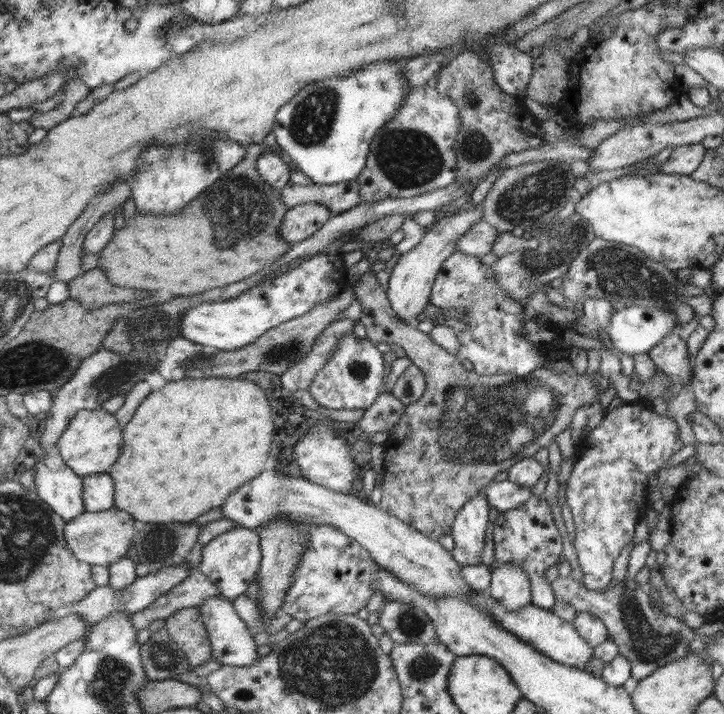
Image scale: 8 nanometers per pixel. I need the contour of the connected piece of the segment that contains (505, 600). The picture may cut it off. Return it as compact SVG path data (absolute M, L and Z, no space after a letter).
M511 562L501 563L490 571L490 583L487 594L497 601L505 612L517 612L530 604L530 582L527 575Z

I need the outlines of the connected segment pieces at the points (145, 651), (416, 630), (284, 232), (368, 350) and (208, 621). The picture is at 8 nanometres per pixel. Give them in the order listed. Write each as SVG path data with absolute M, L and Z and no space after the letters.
M166 628L150 632L150 638L142 644L141 658L149 681L175 679L177 674L192 669Z
M405 601L384 602L378 624L397 645L439 641L437 628L428 614L411 605Z
M309 202L289 209L279 227L280 235L287 242L298 243L313 236L333 216L328 206Z
M354 333L340 338L337 350L330 356L326 365L317 373L308 392L314 400L325 408L367 409L376 402L379 388L385 378L385 357L369 339L361 339Z
M211 597L198 608L204 617L205 625L208 626L215 659L221 665L253 666L262 658L257 652L257 644L255 644L252 632L245 621L237 615L232 601L224 597Z

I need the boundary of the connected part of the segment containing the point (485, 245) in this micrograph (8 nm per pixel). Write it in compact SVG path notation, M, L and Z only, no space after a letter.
M481 218L454 242L454 248L469 256L482 257L490 252L497 233L493 226Z

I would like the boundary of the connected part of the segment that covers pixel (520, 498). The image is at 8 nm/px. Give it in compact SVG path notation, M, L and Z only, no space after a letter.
M507 480L491 482L483 490L483 496L485 496L489 509L495 508L499 513L518 508L531 494L531 489L519 487Z

